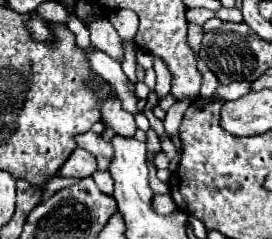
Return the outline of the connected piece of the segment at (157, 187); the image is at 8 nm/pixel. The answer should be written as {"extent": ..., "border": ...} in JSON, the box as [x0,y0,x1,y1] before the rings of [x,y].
{"extent":[148,161,170,193],"border":[[[148,161],[148,167],[150,167],[150,187],[152,187],[152,191],[154,193],[168,193],[170,191],[168,189],[168,183],[164,183],[164,181],[160,181],[156,177],[156,167],[154,167],[152,161]]]}

